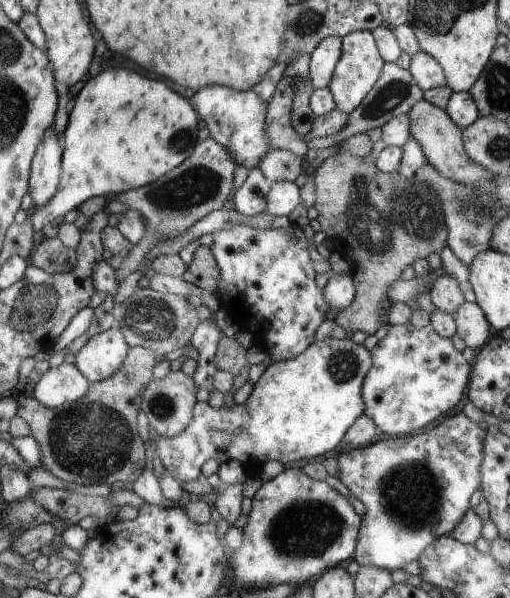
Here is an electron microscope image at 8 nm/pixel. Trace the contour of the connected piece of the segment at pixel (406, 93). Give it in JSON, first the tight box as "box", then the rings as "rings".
{"box":[308,63,424,152],"rings":[[[397,63],[384,64],[381,69],[381,76],[379,80],[375,82],[375,86],[371,88],[371,92],[365,96],[363,102],[351,112],[347,120],[347,124],[331,136],[323,138],[312,138],[308,142],[308,150],[314,149],[316,152],[319,149],[328,148],[331,146],[337,146],[342,143],[345,139],[358,133],[365,133],[372,128],[381,128],[384,124],[387,124],[391,118],[401,116],[402,114],[409,114],[411,108],[415,106],[417,100],[423,99],[424,91],[417,86],[417,82],[409,69],[403,69],[401,65]]]}

